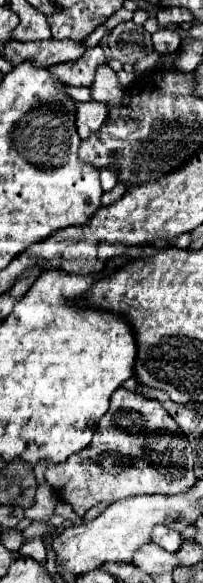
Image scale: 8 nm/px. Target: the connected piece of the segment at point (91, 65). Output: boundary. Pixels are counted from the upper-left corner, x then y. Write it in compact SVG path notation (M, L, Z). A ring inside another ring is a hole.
M100 46L90 48L78 62L66 62L52 66L50 72L64 86L90 86L96 68L104 62L104 50Z

